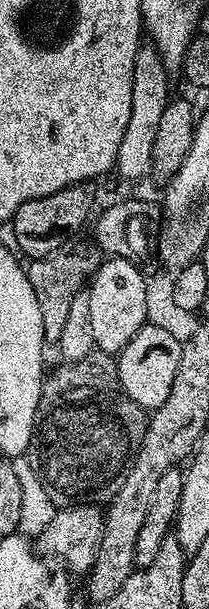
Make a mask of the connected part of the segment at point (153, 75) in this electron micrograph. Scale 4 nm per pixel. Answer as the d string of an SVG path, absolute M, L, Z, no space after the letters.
M140 46L133 65L133 109L129 113L129 125L125 125L125 137L121 137L121 149L117 149L113 168L114 174L119 174L123 179L143 179L151 175L153 141L157 138L161 113L165 113L169 102L167 75L169 68L160 61L154 46Z

